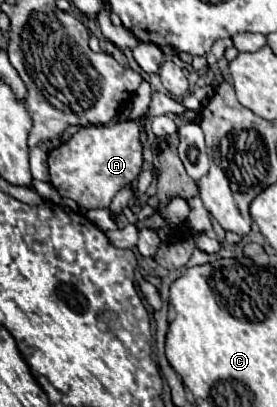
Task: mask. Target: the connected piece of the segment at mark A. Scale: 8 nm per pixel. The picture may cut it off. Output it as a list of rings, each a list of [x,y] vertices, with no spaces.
[[[153,93],[147,113],[139,121],[117,121],[111,125],[87,125],[81,127],[69,141],[59,145],[59,155],[51,155],[49,167],[59,169],[59,185],[53,185],[61,197],[73,199],[85,209],[107,209],[111,199],[127,185],[131,185],[141,173],[143,143],[141,131],[149,117],[167,113],[187,113],[187,109],[169,95]]]

